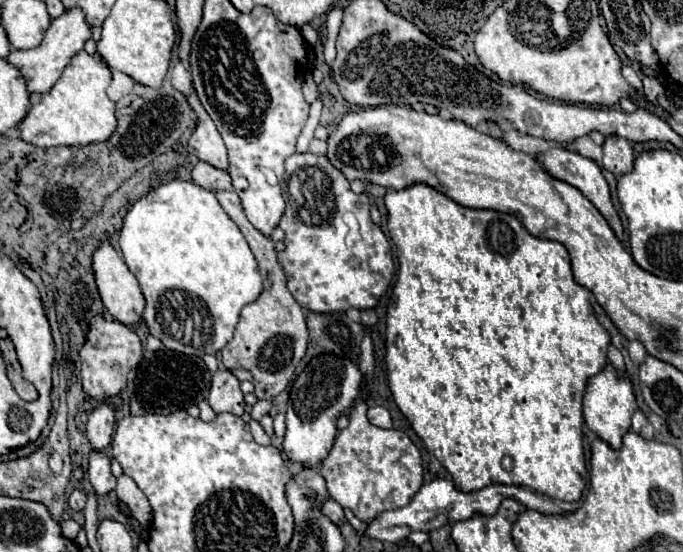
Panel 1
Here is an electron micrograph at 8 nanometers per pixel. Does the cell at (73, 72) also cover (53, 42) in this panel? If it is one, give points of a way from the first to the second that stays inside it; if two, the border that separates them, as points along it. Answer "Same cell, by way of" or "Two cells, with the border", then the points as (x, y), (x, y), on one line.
Two cells, with the border (32, 99), (40, 98), (42, 95), (49, 93), (62, 76), (64, 67), (70, 63), (72, 57), (77, 52), (83, 50)

